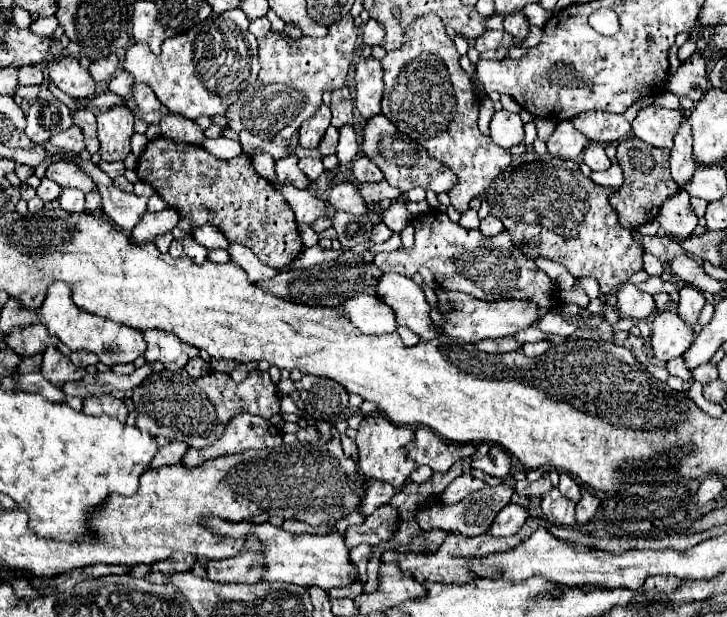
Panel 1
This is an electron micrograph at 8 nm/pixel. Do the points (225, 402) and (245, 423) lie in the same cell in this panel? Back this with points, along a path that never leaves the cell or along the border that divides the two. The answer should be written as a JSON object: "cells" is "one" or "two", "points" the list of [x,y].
{"cells":"two","points":[[211,445],[224,434],[228,422],[234,416],[241,413],[254,414],[255,416],[261,416],[266,418],[266,420],[270,420]]}

